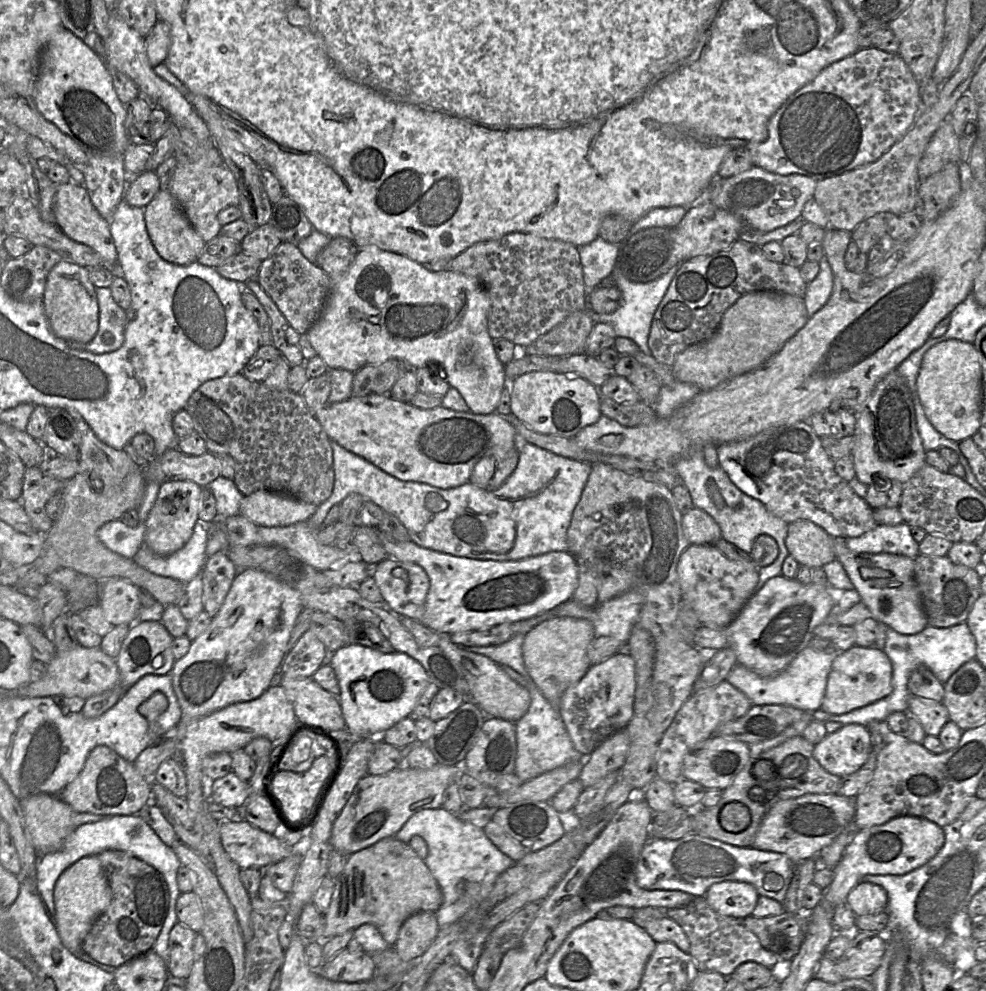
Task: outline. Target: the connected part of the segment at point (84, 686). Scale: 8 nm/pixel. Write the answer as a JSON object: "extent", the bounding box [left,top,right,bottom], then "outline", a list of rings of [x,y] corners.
{"extent":[14,645,119,699],"outline":[[[81,645],[59,652],[47,664],[45,676],[38,682],[30,682],[14,693],[28,698],[53,697],[56,695],[78,696],[87,699],[114,688],[119,681],[119,670],[115,659],[105,654],[100,647],[85,648]]]}

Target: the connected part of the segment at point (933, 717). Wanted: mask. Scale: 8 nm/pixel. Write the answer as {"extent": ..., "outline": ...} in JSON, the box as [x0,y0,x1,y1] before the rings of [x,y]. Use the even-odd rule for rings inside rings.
{"extent":[907,696,950,736],"outline":[[[910,696],[907,712],[920,722],[926,735],[930,736],[938,736],[950,721],[942,702],[927,701],[915,696]]]}

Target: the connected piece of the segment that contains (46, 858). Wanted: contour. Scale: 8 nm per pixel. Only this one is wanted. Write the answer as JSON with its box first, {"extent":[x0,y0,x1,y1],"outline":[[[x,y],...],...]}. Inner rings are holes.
{"extent":[35,814,182,922],"outline":[[[139,814],[114,815],[105,817],[98,822],[84,823],[78,826],[68,835],[61,848],[38,856],[35,869],[36,889],[53,922],[55,914],[54,888],[59,876],[81,858],[98,855],[109,849],[131,853],[161,872],[169,887],[170,902],[177,903],[177,899],[181,895],[177,883],[177,873],[182,864],[173,849],[158,837]]]}

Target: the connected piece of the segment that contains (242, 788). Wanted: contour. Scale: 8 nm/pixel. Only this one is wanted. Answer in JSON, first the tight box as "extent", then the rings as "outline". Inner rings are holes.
{"extent":[210,771,249,808],"outline":[[[230,771],[224,777],[210,781],[210,800],[227,808],[242,808],[249,800],[248,783]]]}

